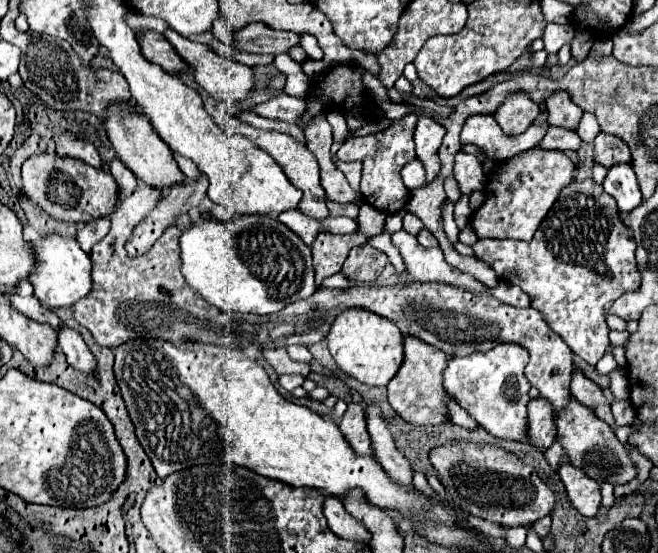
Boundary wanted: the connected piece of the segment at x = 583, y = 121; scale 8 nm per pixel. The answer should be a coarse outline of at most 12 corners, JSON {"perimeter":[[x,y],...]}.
{"perimeter":[[590,112],[578,122],[576,132],[584,142],[592,142],[600,124]]}

